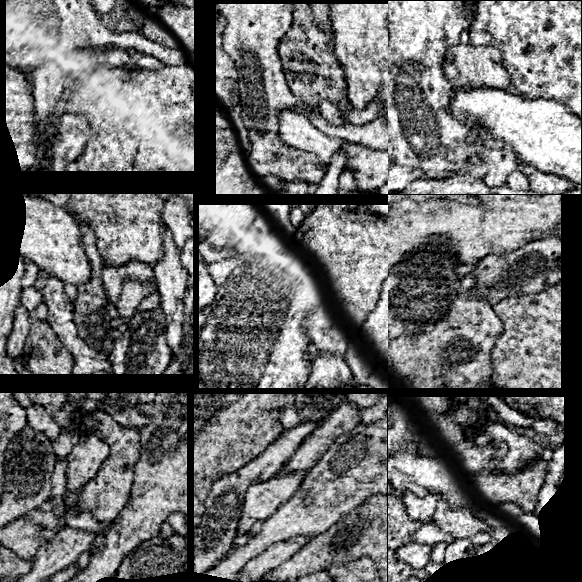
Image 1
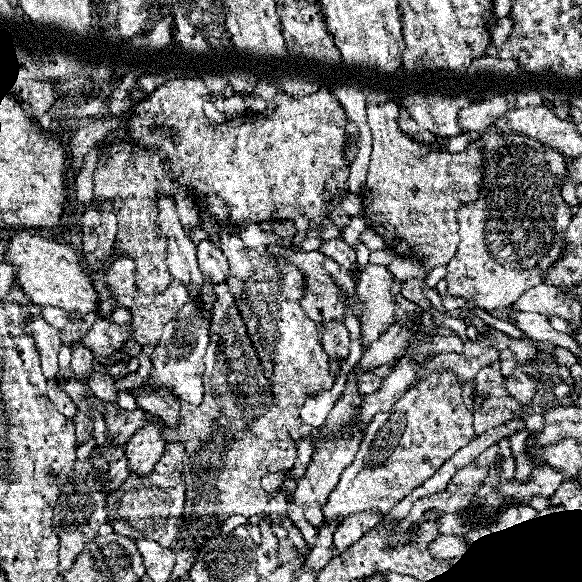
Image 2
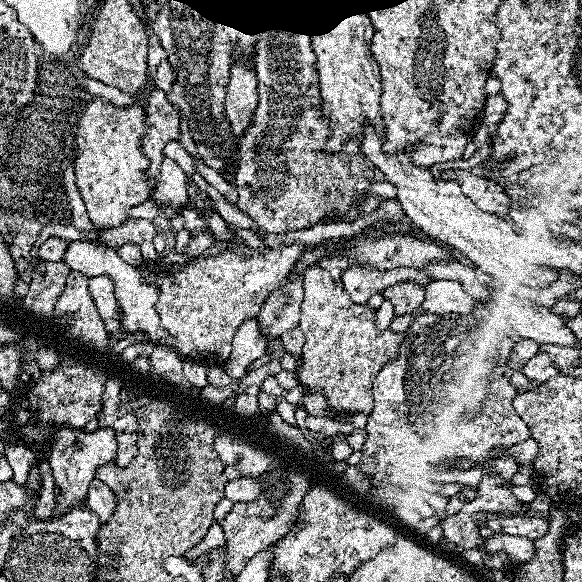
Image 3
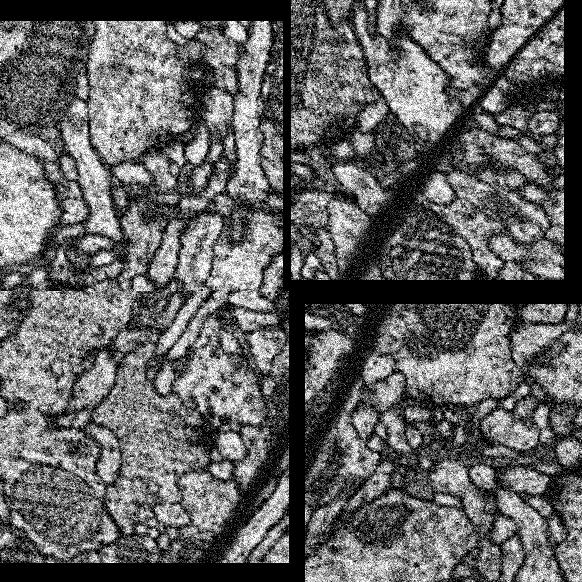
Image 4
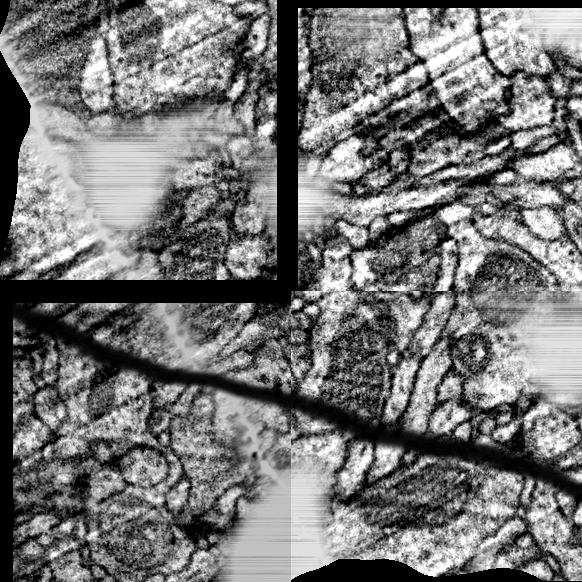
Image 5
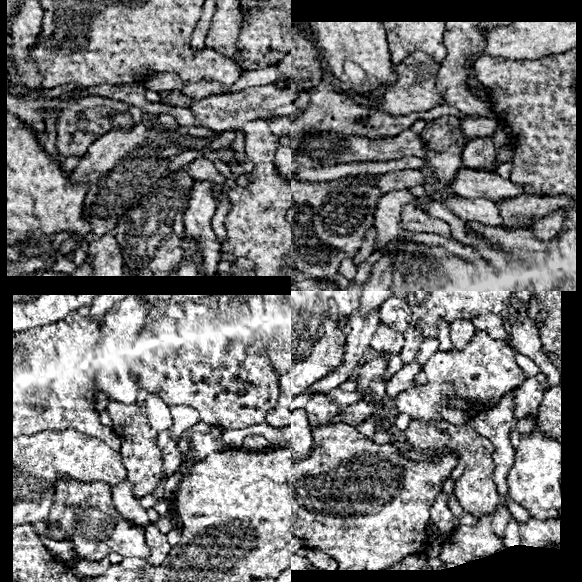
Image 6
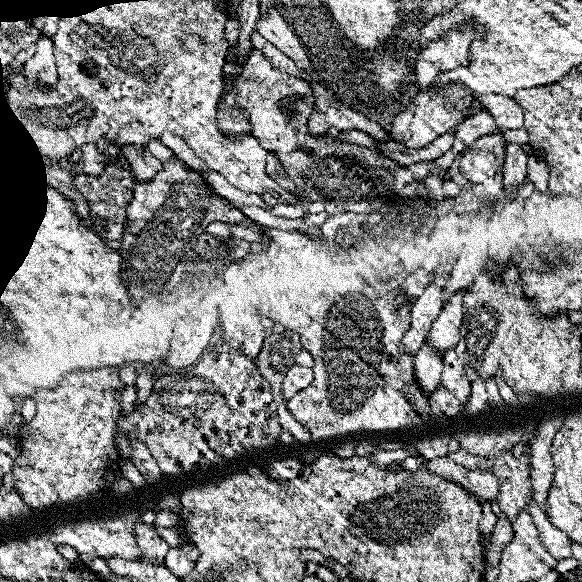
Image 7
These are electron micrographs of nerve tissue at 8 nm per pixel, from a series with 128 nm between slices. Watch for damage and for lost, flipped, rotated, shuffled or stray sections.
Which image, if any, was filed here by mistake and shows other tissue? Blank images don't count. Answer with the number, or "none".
none

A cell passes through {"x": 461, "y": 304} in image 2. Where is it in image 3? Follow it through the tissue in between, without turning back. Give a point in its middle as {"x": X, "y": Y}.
{"x": 341, "y": 451}

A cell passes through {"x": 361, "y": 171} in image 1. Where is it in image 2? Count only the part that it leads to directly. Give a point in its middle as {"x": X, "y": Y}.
{"x": 442, "y": 117}

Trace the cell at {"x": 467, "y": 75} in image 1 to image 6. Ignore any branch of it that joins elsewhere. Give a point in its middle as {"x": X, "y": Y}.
{"x": 415, "y": 92}

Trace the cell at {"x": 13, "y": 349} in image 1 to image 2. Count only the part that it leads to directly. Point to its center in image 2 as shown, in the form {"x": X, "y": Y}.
{"x": 48, "y": 341}

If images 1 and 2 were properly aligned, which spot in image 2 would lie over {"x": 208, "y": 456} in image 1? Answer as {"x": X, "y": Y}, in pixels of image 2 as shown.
{"x": 253, "y": 455}

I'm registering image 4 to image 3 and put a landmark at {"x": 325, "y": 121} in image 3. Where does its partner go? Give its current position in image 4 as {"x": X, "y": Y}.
{"x": 328, "y": 46}

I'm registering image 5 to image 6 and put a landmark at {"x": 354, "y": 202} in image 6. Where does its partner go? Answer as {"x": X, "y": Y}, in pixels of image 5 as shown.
{"x": 443, "y": 217}

